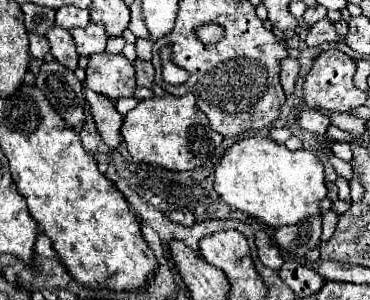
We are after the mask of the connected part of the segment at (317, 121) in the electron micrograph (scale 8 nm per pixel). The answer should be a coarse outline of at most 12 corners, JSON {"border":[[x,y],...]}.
{"border":[[303,110],[299,126],[313,134],[325,134],[329,118],[317,110]]}

